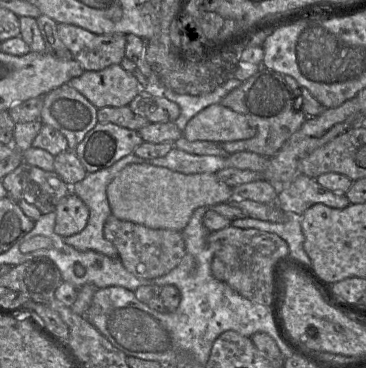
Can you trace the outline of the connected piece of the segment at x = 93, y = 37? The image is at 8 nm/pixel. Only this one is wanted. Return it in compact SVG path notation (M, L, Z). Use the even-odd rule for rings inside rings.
M58 23L63 43L85 71L99 71L120 64L125 57L126 34L98 35L76 25Z

